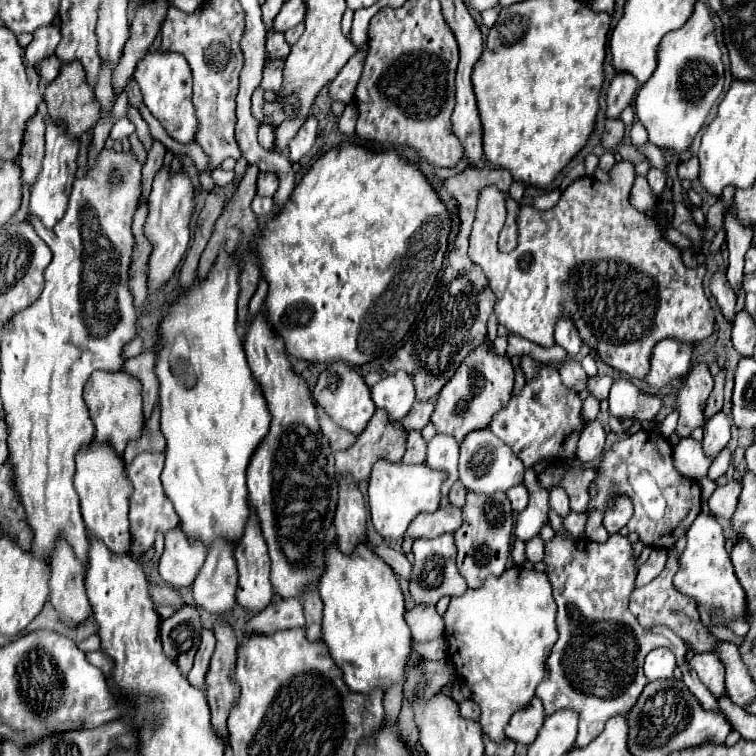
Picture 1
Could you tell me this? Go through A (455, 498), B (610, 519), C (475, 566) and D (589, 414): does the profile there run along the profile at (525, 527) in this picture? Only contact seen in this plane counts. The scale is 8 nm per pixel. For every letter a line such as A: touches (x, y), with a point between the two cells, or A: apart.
A: apart
B: apart
C: touches (514, 526)
D: apart

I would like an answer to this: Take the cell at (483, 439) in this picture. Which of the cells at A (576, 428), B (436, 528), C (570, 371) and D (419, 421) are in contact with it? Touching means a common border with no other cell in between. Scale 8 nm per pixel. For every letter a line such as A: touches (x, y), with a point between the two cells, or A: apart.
A: touches (507, 445)
B: apart
C: apart
D: apart

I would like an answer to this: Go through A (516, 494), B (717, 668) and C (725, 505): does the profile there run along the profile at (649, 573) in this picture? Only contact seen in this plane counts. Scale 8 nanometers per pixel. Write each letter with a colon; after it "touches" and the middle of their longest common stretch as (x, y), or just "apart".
A: apart
B: apart
C: apart

